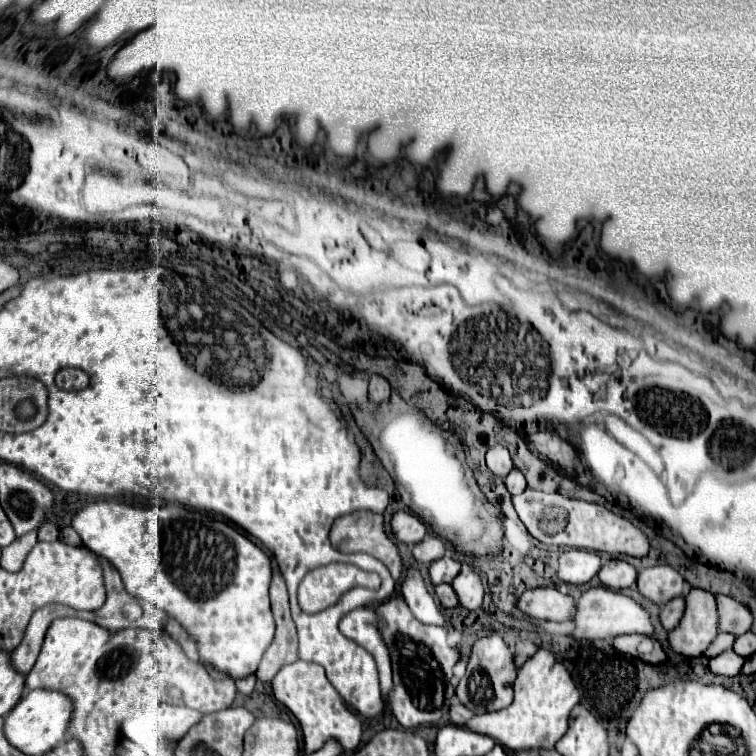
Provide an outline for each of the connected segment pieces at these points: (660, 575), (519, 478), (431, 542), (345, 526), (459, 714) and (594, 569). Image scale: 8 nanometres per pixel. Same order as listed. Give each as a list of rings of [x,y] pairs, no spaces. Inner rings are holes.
[[[652,566],[638,570],[638,592],[654,604],[666,604],[668,600],[682,596],[684,578],[672,566]]]
[[[516,468],[506,476],[504,484],[506,484],[506,488],[508,488],[510,494],[520,494],[520,492],[526,490],[526,478],[524,478],[522,472],[516,470]]]
[[[426,536],[422,542],[412,546],[412,554],[414,554],[414,560],[422,564],[430,564],[444,556],[444,542],[438,536]]]
[[[362,510],[334,520],[330,530],[330,542],[340,552],[364,552],[386,564],[392,578],[398,580],[402,574],[402,562],[398,548],[386,536],[382,516]]]
[[[454,702],[452,706],[450,706],[450,722],[452,724],[456,724],[456,726],[464,726],[464,722],[468,720],[468,718],[472,718],[472,714],[474,712],[470,712],[466,706],[462,706],[460,702]]]
[[[566,550],[562,552],[558,562],[560,562],[558,578],[574,586],[590,582],[602,566],[600,556],[590,550]]]

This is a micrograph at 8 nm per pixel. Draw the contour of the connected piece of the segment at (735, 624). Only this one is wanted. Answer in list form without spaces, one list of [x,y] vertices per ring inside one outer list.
[[[716,594],[716,606],[718,606],[718,630],[720,632],[740,636],[750,630],[752,614],[744,604],[736,602],[730,596]]]

